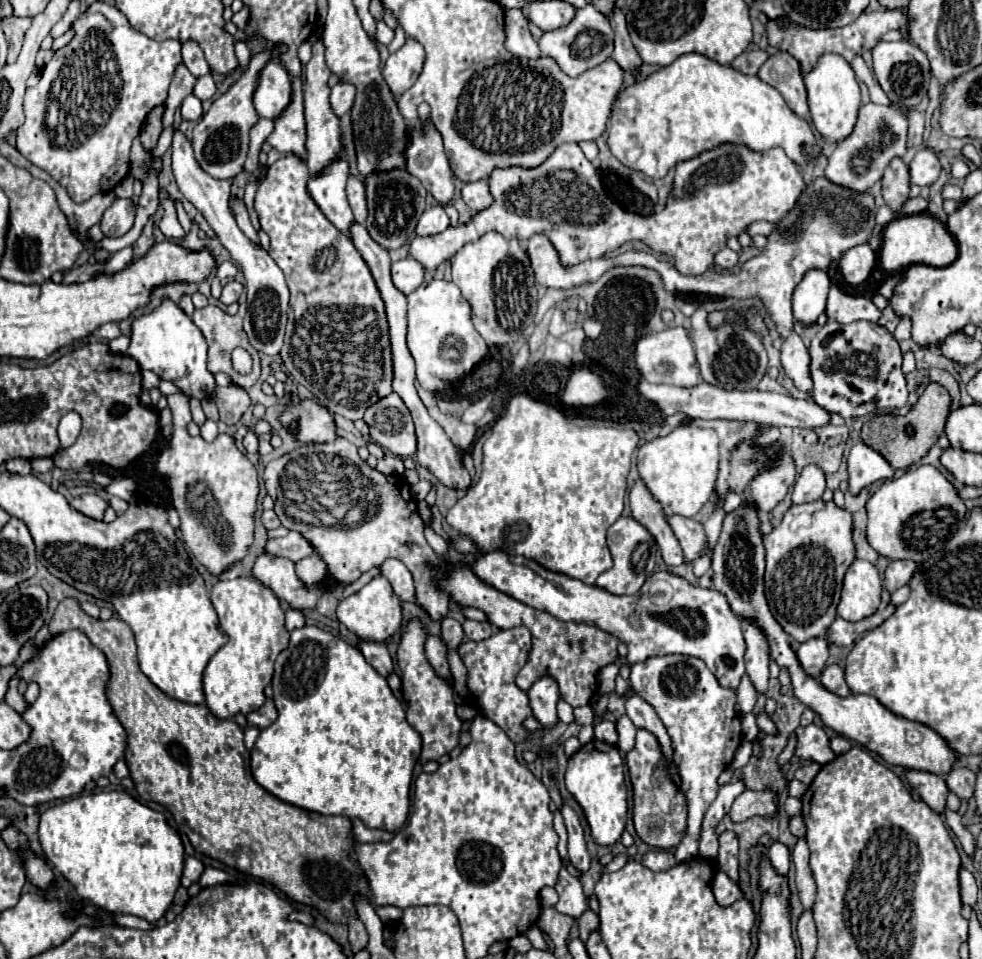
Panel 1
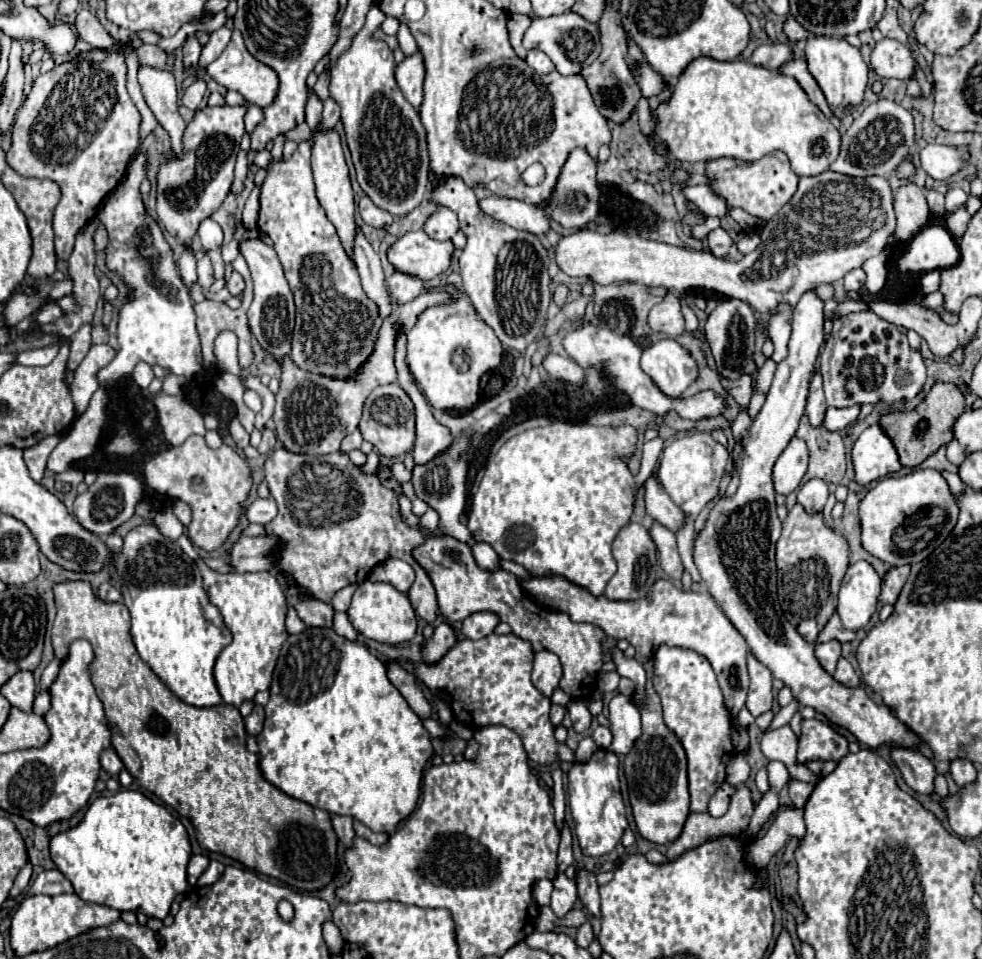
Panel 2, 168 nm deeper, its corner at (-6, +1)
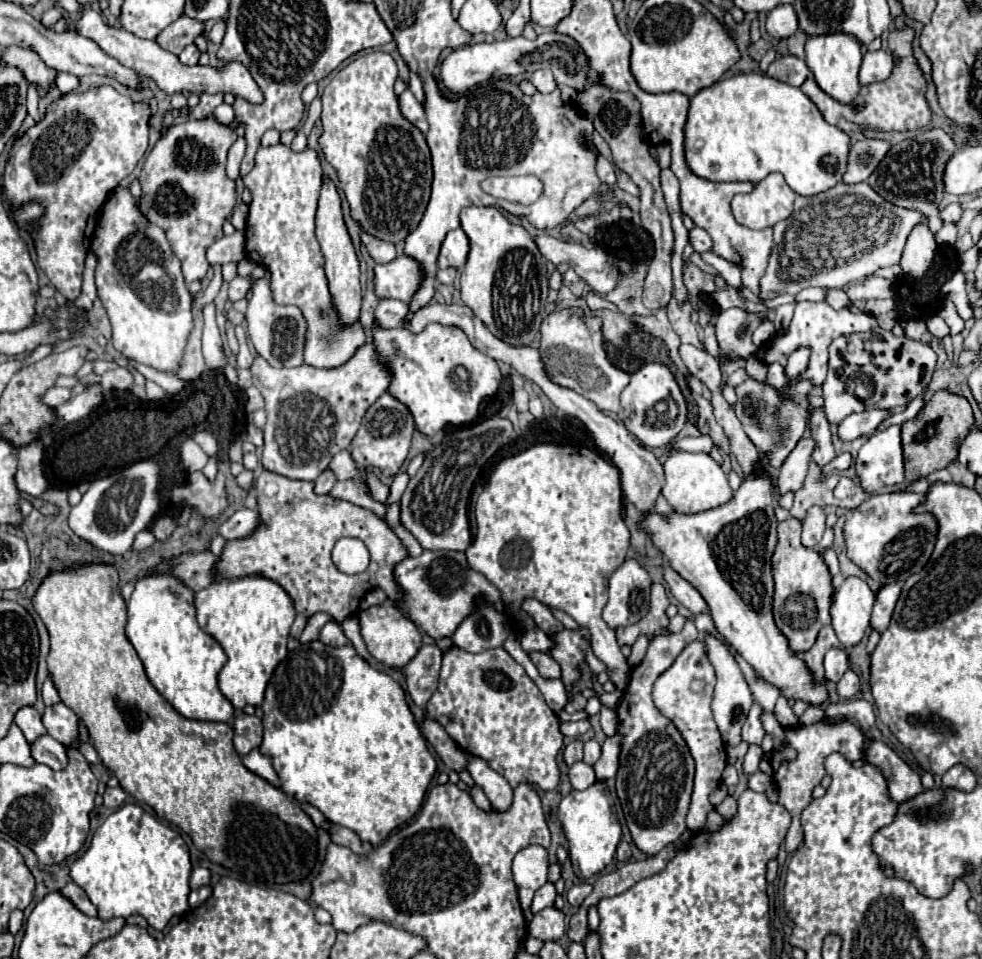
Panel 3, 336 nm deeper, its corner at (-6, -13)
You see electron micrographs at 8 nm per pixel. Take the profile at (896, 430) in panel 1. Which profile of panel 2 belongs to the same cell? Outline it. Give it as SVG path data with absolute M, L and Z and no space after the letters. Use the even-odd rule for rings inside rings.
M935 383L929 395L907 413L885 413L879 419L879 425L885 425L885 433L893 437L893 445L897 445L899 461L905 467L917 467L929 455L933 455L941 445L947 445L953 439L953 423L963 413L965 399L963 393L951 383Z

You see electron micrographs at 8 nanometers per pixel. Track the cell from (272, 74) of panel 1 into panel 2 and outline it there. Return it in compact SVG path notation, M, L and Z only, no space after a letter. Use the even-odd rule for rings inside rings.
M235 27L233 29L233 37L229 41L229 45L225 47L225 51L221 53L219 59L215 59L209 67L207 67L207 73L223 87L227 89L235 89L239 91L245 101L249 101L251 105L257 105L261 109L265 109L265 105L271 105L273 103L273 97L277 97L277 85L279 85L279 77L277 73L273 73L273 69L269 69L269 65L261 65L261 61L257 61L247 49L245 49L245 43L243 43L243 37L241 37L241 31Z

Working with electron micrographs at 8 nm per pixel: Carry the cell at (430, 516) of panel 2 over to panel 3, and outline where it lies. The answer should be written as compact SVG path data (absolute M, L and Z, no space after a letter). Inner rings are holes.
M353 479L341 481L341 483L337 483L337 485L329 491L329 495L331 495L333 499L349 501L349 503L359 505L359 507L363 507L363 509L369 509L369 511L373 511L375 515L379 515L379 517L385 519L385 507L383 507L381 503L373 501L373 499L367 495L365 485L363 485L361 481L353 481Z

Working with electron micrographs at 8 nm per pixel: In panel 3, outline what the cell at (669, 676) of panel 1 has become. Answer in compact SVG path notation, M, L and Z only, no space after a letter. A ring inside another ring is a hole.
M697 639L681 651L681 655L675 659L675 663L657 679L655 689L653 689L655 707L675 723L675 727L681 731L681 735L687 741L687 747L697 763L695 789L693 789L691 807L689 807L689 815L687 815L687 827L691 831L701 831L705 827L707 813L713 809L713 805L709 803L709 795L711 795L711 791L715 791L719 787L721 773L727 765L727 753L725 753L725 747L721 741L721 733L713 721L711 709L709 709L713 687L715 687L715 669L707 657L705 643L701 639Z

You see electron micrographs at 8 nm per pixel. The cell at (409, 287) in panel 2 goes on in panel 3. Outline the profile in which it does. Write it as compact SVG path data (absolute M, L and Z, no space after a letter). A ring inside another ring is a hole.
M381 299L379 305L375 307L373 321L381 329L393 329L393 327L401 325L407 311L409 311L407 303L401 303L397 299Z

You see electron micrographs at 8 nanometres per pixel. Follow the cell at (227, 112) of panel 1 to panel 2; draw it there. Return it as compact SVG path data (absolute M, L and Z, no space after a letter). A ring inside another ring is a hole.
M245 105L199 109L185 129L185 161L177 161L177 157L171 155L157 173L157 215L165 229L185 245L191 245L199 223L207 219L213 211L217 211L223 199L229 195L233 167L237 161L237 153L241 151L239 145L245 133L245 113Z

